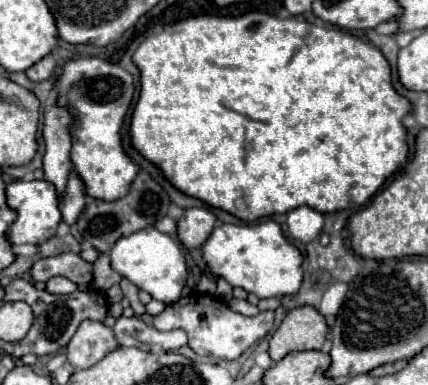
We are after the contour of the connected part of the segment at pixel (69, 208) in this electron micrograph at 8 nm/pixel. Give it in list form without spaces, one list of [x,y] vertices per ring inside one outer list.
[[[71,171],[67,189],[65,189],[61,203],[59,203],[59,209],[61,209],[65,223],[71,225],[77,221],[77,217],[85,209],[85,197],[87,197],[87,193],[83,191],[83,179],[79,179],[79,175],[75,175],[75,171]]]

